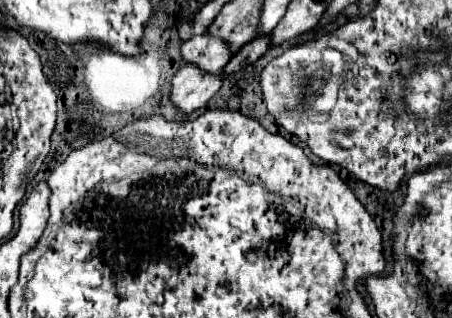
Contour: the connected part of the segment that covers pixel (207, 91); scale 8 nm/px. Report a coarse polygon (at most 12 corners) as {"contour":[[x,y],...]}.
{"contour":[[181,66],[171,100],[185,112],[207,104],[223,84],[223,72],[205,74]]}

